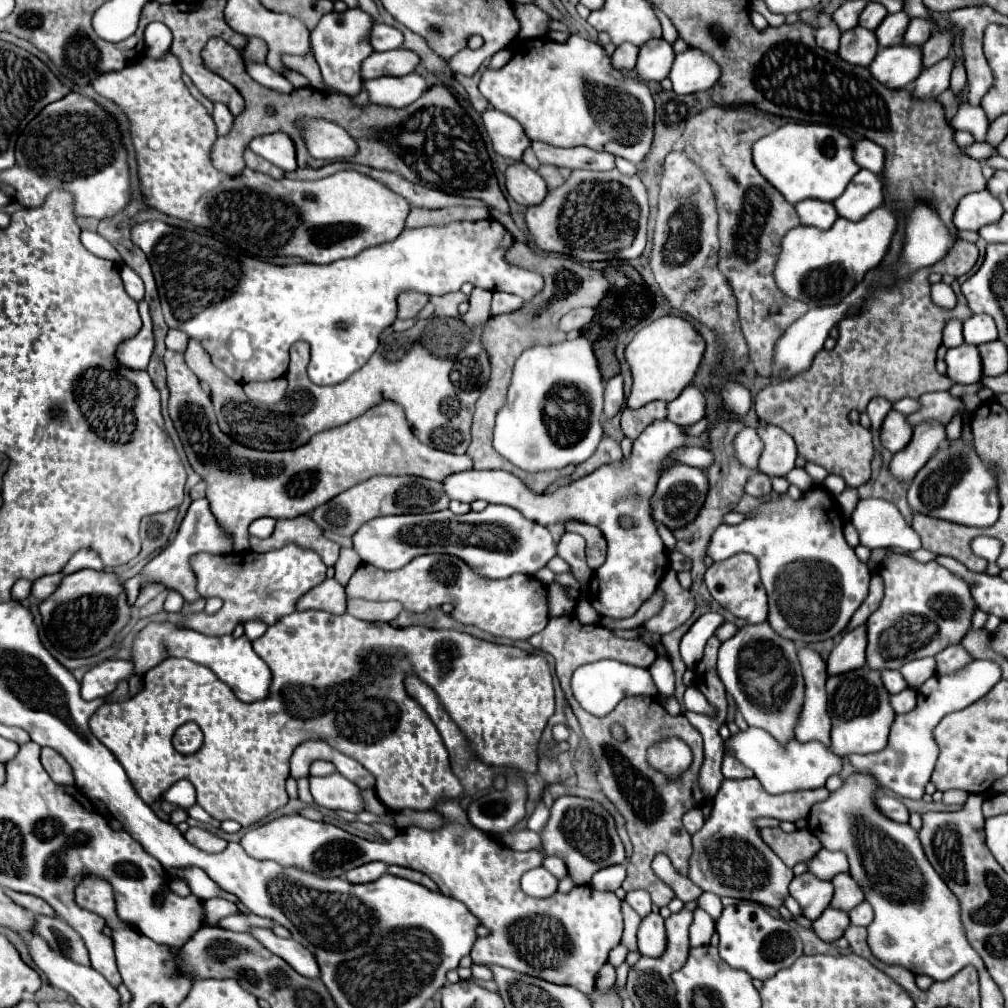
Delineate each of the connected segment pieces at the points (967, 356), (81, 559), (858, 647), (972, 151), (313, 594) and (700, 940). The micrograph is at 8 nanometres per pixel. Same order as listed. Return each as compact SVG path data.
M959 345L955 349L949 349L945 355L947 363L947 377L953 383L969 385L981 379L981 357L977 355L977 347L973 345Z
M85 549L85 551L77 551L77 553L69 559L69 563L63 567L63 573L65 573L65 575L71 575L71 573L81 571L81 569L103 571L103 569L105 569L105 565L101 563L101 559L99 559L99 555L97 555L95 551Z
M865 625L845 633L827 659L827 673L841 675L865 665Z
M975 141L973 145L963 147L963 153L969 155L969 157L973 157L973 159L977 159L977 161L981 161L981 159L985 159L985 157L989 157L993 153L993 147L987 145L987 143L977 143Z
M325 579L297 601L297 611L307 609L321 609L337 615L345 613L345 589L335 579Z
M695 909L693 911L693 923L689 927L689 939L691 939L691 947L703 947L709 945L709 939L715 931L715 921L703 911L703 909Z

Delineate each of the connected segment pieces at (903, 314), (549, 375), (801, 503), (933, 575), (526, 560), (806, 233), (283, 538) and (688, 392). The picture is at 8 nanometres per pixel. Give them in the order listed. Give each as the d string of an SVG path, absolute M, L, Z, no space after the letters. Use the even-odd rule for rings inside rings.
M955 239L951 251L935 265L923 267L923 269L911 273L909 277L899 279L893 287L885 287L885 285L873 287L869 297L861 305L861 309L855 315L849 315L839 321L839 325L837 325L839 339L837 339L835 349L831 349L831 351L821 349L805 373L797 375L791 381L769 385L757 393L755 403L753 403L757 417L765 423L773 423L773 425L781 427L783 431L787 431L795 439L797 453L801 457L805 457L807 463L821 465L829 473L841 475L849 487L861 487L863 483L867 483L871 477L873 439L871 439L869 429L849 423L847 415L853 409L863 413L867 409L869 399L873 399L873 397L887 397L891 403L895 403L897 399L903 399L903 397L919 399L923 393L941 391L941 389L947 391L951 387L949 379L945 379L945 375L939 375L935 371L935 353L941 345L941 333L943 333L943 327L947 325L947 321L961 319L961 317L969 319L973 313L971 313L963 293L957 295L957 305L953 311L941 311L937 305L933 305L931 297L929 297L931 285L929 285L927 277L931 273L949 273L953 277L959 277L959 275L969 273L975 263L977 263L977 247L963 239Z
M587 337L563 341L553 347L533 347L521 353L513 369L511 385L507 391L507 401L495 417L495 431L493 431L495 451L527 473L563 469L565 465L571 465L571 463L579 465L587 461L593 455L603 435L601 421L599 421L601 407L603 407L603 387L605 383L601 379L597 359L593 355L591 341ZM557 385L579 389L581 395L587 399L587 407L591 411L589 425L583 429L581 437L577 437L577 443L567 445L567 447L559 447L551 439L549 427L543 421L543 407L547 403L547 395Z
M815 485L807 489L799 499L791 499L787 493L775 499L759 503L747 513L745 521L739 525L719 525L711 535L707 545L707 557L715 563L725 561L737 553L751 553L759 565L759 577L769 597L769 625L785 639L795 643L815 643L823 639L833 639L841 635L851 615L865 601L869 591L871 571L861 563L855 551L847 545L843 537L843 513L835 497Z
M887 551L887 557L879 565L879 575L885 583L885 597L879 609L867 619L867 669L883 671L883 669L899 669L901 665L921 659L933 657L943 651L947 645L959 643L971 625L971 613L975 609L973 597L969 595L969 587L965 587L963 579L957 579L937 561L919 563L909 555Z
M487 505L479 513L465 515L453 515L445 509L427 515L377 517L363 523L353 535L353 549L361 561L383 571L401 569L419 555L445 553L463 559L473 573L485 579L505 579L515 573L533 575L557 553L555 547L547 527L525 519L507 505Z
M877 207L859 221L837 219L827 231L803 225L791 229L781 239L781 253L773 269L777 287L791 299L803 299L809 307L837 305L881 263L891 243L895 223L895 215L889 209Z
M307 517L281 519L277 521L274 532L267 539L249 536L250 548L255 553L264 553L294 543L304 549L317 551L327 567L333 567L339 557L339 545L325 539L321 529Z
M693 385L685 387L685 391L667 405L667 419L675 425L687 427L703 419L705 415L705 397Z

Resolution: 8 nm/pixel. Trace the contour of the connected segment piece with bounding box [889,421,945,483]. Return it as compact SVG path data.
M923 423L913 429L913 437L909 445L897 451L889 463L889 473L901 481L909 483L917 471L933 457L937 445L945 439L945 427L939 423Z

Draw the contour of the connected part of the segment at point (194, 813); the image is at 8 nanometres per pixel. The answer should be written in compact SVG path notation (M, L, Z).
M193 805L189 811L189 817L193 817L193 819L197 819L197 821L201 821L201 823L207 823L207 825L213 825L213 827L220 827L220 822L217 819L213 819L203 807L199 807L199 805Z

